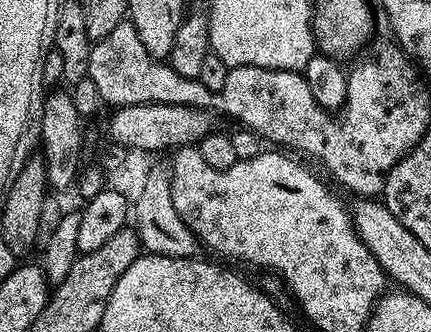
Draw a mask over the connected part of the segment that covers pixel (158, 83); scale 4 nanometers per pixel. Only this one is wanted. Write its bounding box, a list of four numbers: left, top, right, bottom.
[87,20,218,108]

